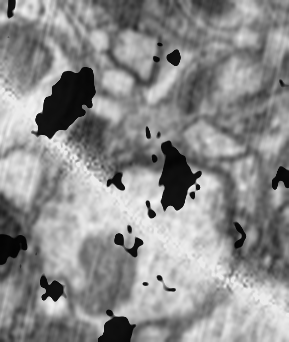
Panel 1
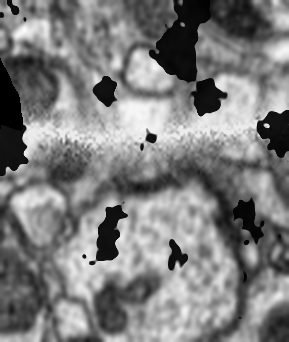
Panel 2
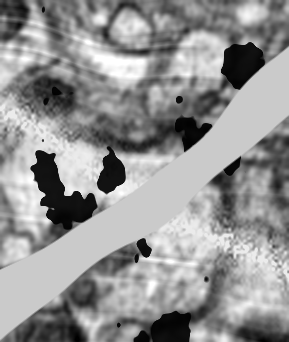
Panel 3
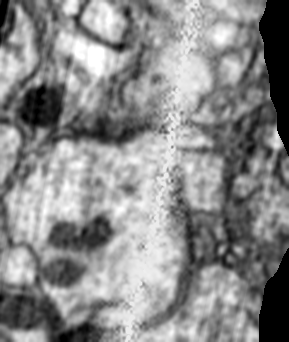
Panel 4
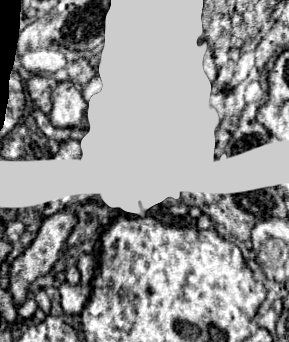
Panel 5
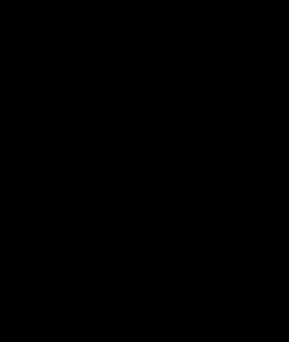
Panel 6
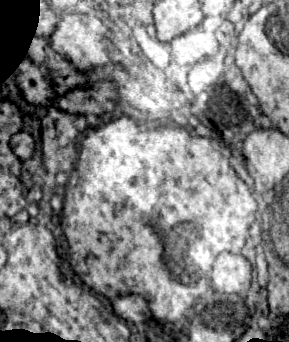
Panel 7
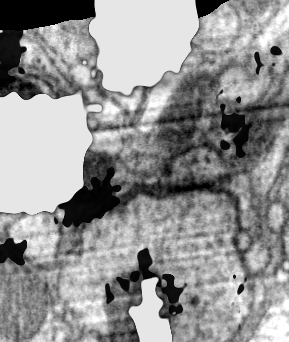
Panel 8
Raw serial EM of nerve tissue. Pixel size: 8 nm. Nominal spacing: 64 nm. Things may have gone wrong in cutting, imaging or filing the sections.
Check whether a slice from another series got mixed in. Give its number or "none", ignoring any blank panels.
none

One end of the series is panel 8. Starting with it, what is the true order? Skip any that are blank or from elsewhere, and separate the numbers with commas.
8, 1, 7, 4, 3, 2, 5

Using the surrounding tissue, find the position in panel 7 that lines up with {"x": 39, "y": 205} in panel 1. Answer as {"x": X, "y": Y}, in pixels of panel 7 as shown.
{"x": 248, "y": 183}

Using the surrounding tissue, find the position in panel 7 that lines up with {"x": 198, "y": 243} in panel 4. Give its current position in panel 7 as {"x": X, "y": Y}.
{"x": 56, "y": 205}

